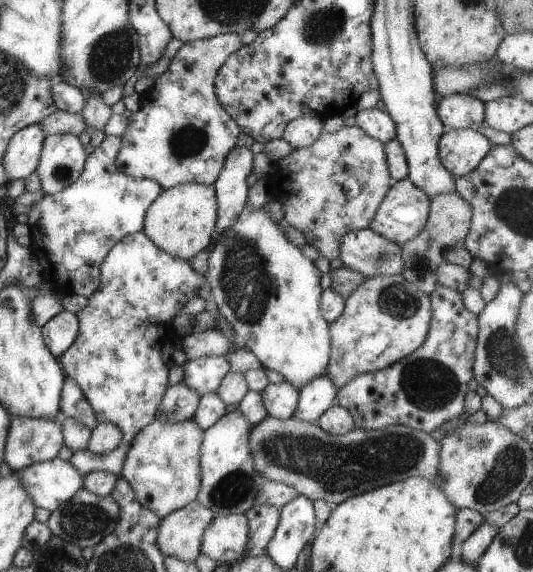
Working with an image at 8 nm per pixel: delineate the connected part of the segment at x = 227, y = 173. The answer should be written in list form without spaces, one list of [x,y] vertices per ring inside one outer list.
[[[235,146],[228,154],[226,165],[222,169],[219,179],[213,184],[219,206],[218,220],[215,226],[215,233],[227,231],[241,213],[241,209],[247,203],[249,192],[247,179],[252,174],[254,154],[250,148],[238,148]]]

